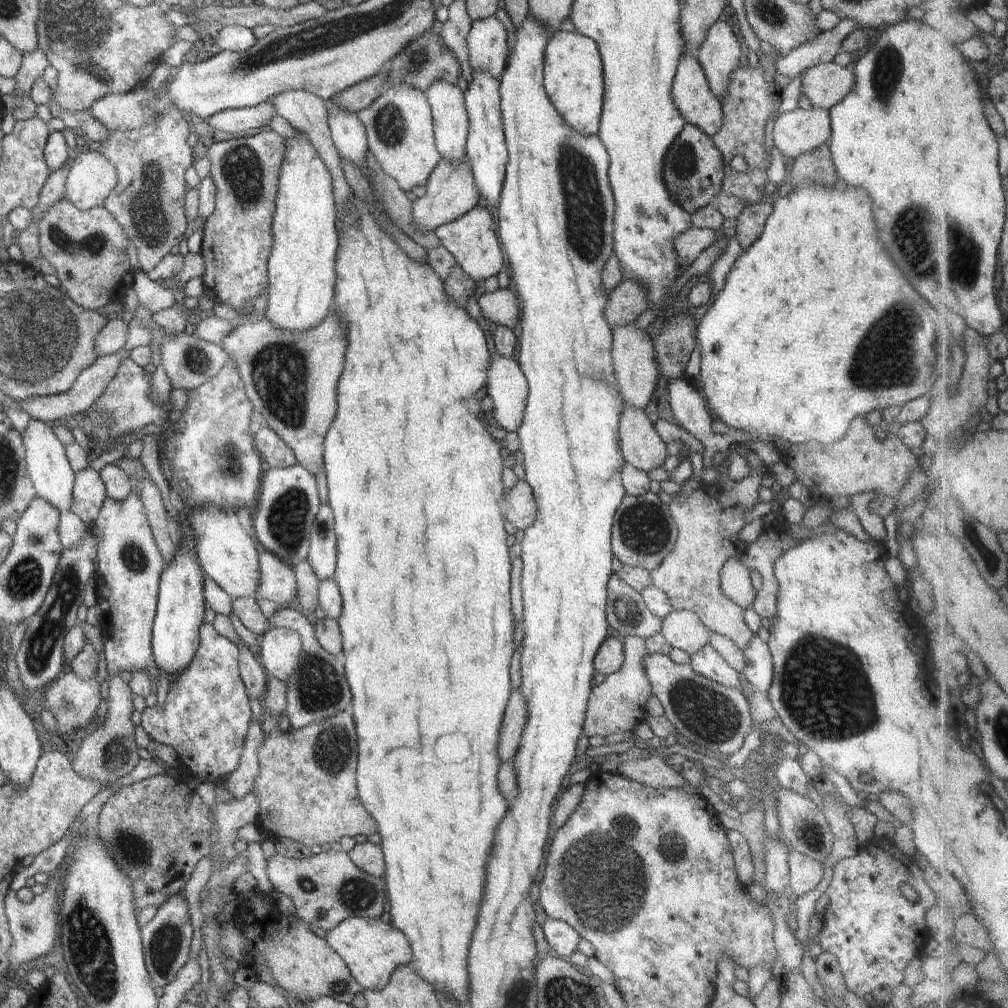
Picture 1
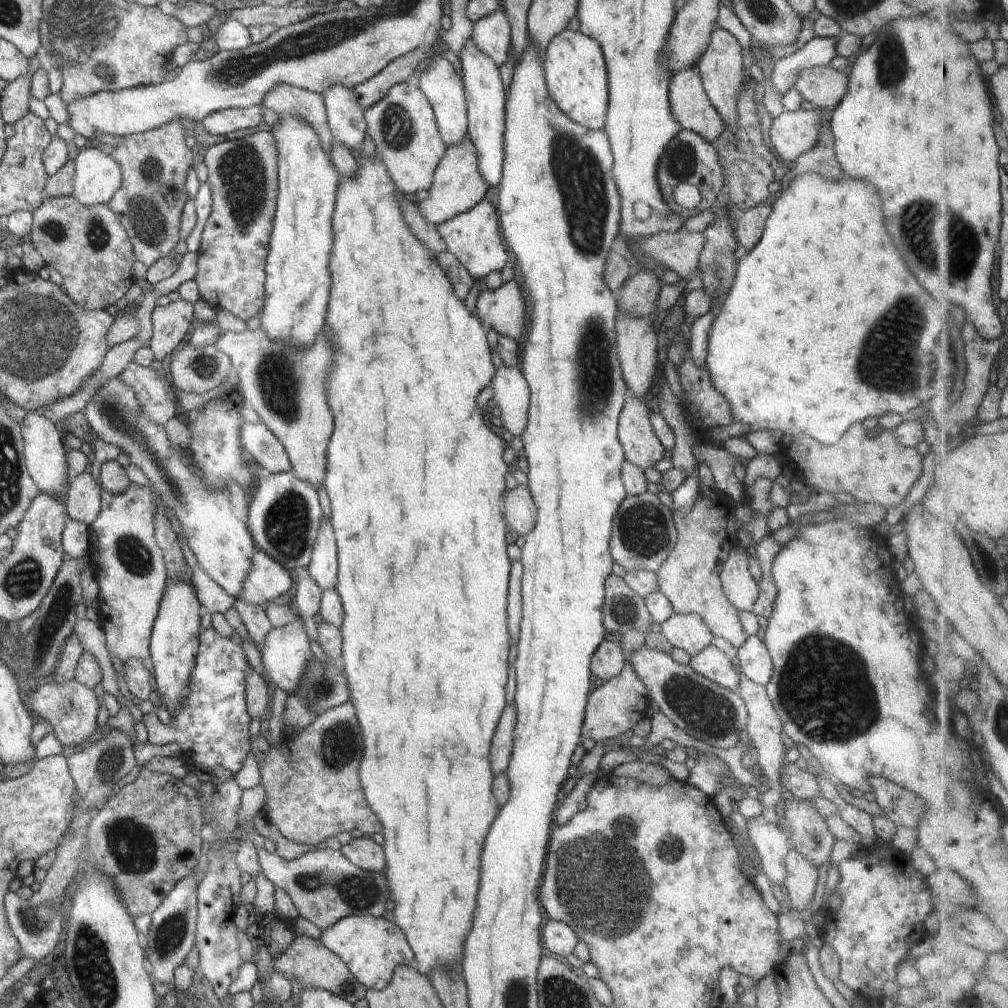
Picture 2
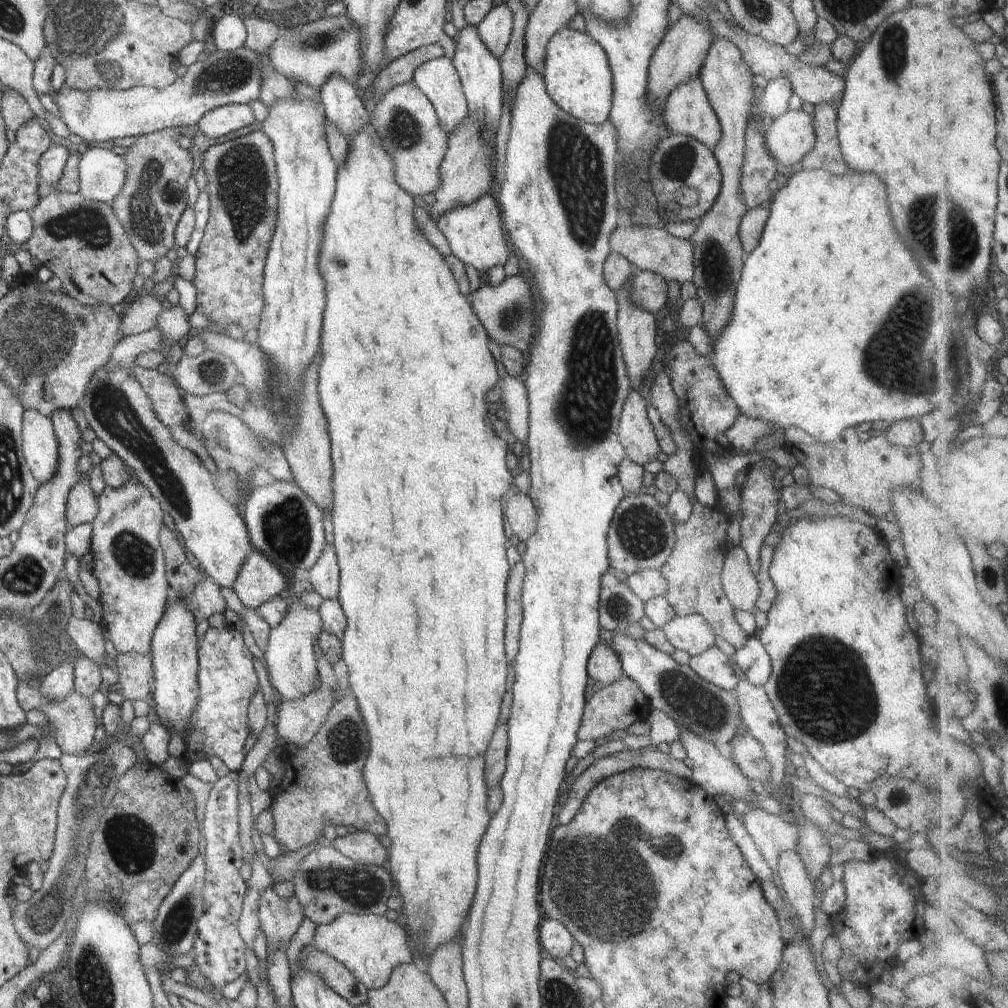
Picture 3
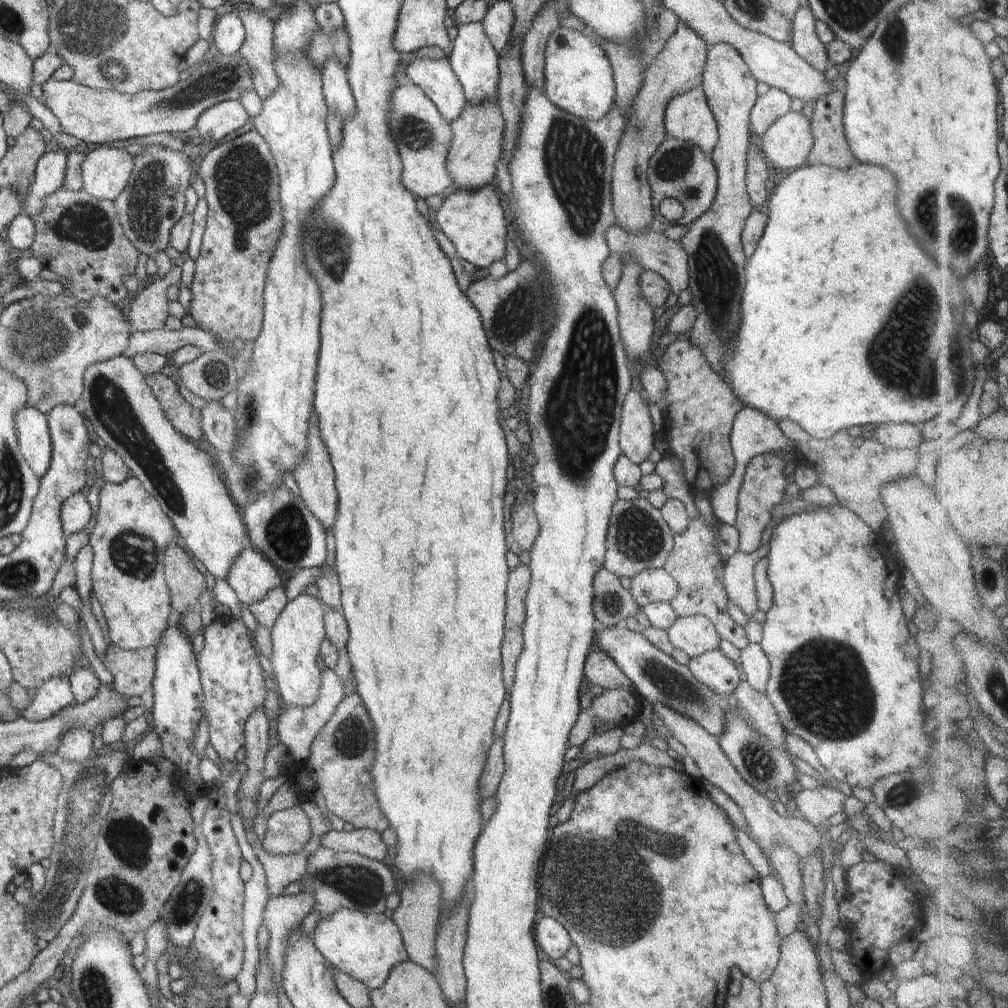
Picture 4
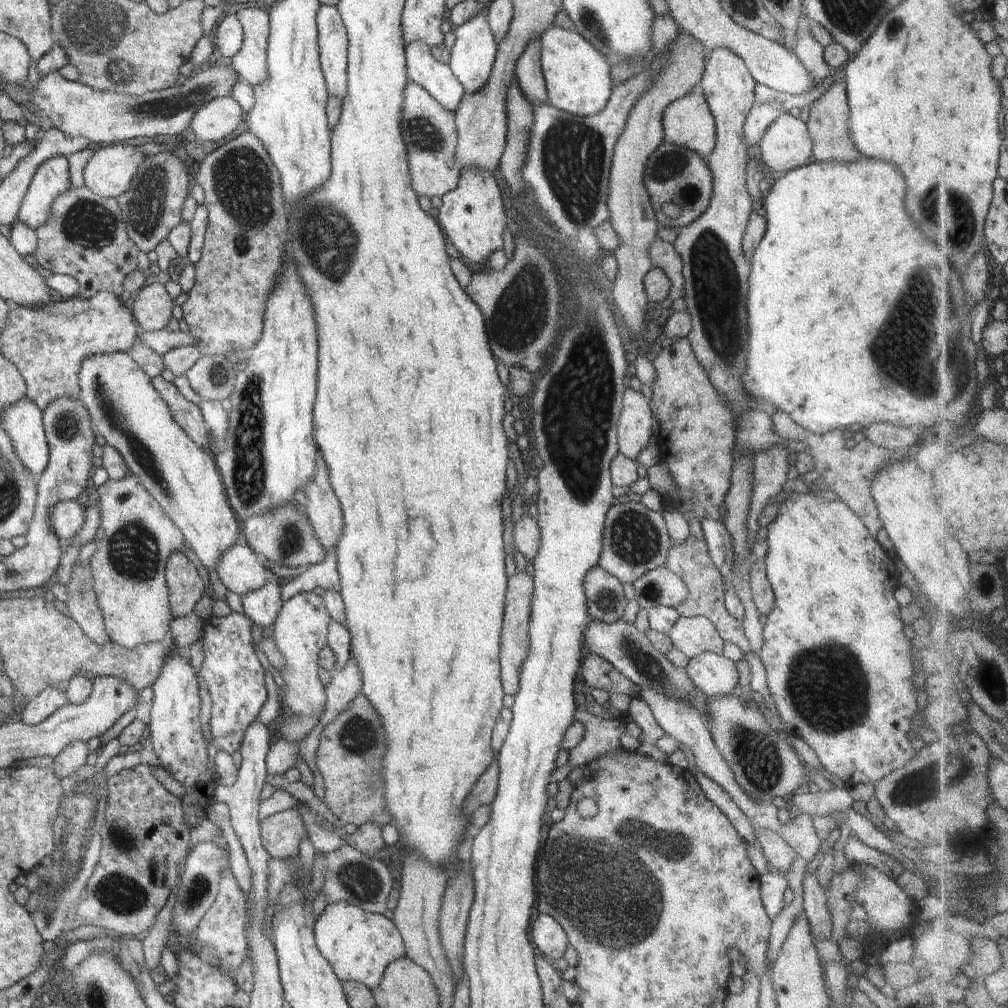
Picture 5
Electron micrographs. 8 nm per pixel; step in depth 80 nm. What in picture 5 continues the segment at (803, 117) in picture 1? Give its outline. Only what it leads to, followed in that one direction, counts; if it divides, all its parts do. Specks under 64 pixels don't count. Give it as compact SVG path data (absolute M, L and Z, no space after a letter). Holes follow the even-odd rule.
M782 113L767 128L757 157L774 172L788 172L813 160L813 144L807 127L800 118Z

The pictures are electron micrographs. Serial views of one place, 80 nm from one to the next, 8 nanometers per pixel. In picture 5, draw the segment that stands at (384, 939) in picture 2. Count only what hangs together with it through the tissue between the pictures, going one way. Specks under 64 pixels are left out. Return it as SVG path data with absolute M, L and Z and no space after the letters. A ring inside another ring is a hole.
M351 902L329 904L315 920L314 940L341 983L356 981L370 990L382 980L388 964L405 955L405 944L396 925L382 913L371 913Z

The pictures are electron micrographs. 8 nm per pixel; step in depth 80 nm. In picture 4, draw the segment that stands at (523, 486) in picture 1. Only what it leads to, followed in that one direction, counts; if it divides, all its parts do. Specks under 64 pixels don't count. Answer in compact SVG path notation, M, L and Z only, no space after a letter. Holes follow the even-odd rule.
M518 503L512 514L512 531L514 540L518 542L521 550L530 552L534 541L539 535L539 522L532 506L528 503Z

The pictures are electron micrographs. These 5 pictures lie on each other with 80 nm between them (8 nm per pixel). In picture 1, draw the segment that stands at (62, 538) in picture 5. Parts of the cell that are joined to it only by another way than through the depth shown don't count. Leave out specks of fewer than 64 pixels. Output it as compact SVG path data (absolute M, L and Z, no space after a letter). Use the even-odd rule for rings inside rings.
M88 467L75 473L73 497L69 506L85 525L92 525L98 518L107 490L100 478L99 472Z

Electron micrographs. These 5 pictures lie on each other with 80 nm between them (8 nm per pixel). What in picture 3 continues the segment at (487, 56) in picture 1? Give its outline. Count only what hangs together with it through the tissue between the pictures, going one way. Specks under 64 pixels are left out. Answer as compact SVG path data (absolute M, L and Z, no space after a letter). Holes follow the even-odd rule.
M504 3L493 6L476 27L482 42L499 59L506 50L513 31L513 16L508 5Z

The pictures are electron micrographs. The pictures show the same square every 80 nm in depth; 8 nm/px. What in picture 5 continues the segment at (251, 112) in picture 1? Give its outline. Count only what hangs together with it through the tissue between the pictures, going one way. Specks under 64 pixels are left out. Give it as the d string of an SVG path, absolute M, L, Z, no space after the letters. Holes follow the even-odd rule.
M218 97L204 103L191 118L190 128L200 142L226 140L244 120L243 108L231 97Z

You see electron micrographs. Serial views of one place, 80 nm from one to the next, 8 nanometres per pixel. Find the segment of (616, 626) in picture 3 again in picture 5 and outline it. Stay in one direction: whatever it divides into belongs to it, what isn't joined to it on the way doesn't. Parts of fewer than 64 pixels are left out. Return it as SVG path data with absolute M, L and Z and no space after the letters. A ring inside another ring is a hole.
M598 566L584 575L588 614L594 621L613 623L623 618L627 600L619 580Z

